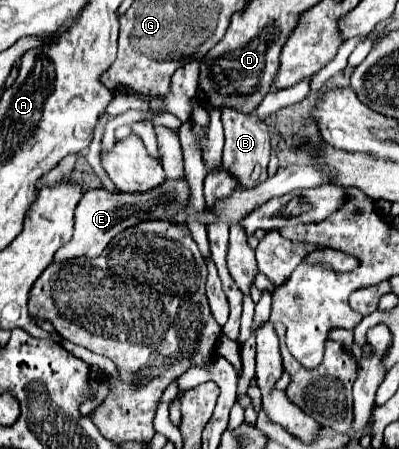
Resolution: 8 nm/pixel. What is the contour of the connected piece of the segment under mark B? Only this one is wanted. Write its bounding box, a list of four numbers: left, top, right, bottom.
[221,107,270,187]

